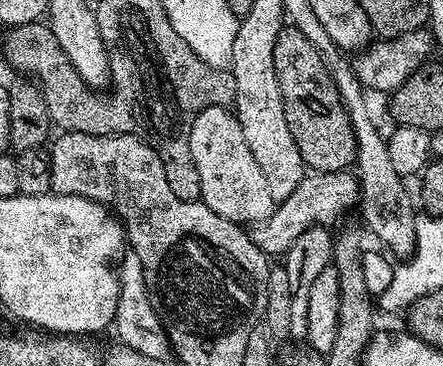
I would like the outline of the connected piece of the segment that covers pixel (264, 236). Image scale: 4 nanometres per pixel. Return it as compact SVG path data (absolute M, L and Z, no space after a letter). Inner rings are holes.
M322 171L306 174L289 197L280 200L274 213L259 226L254 228L252 239L269 257L284 256L292 242L305 229L317 226L331 227L351 207L358 204L358 178L349 171Z

